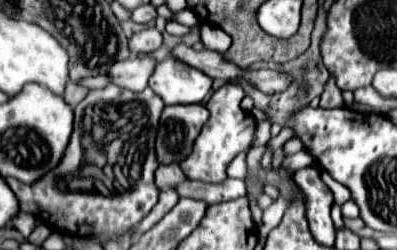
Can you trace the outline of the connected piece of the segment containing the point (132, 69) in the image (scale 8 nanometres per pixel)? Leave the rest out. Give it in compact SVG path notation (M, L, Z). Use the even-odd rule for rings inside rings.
M133 55L125 61L113 63L109 75L115 85L127 87L131 91L143 91L147 87L147 81L151 73L157 67L157 59L151 55Z

